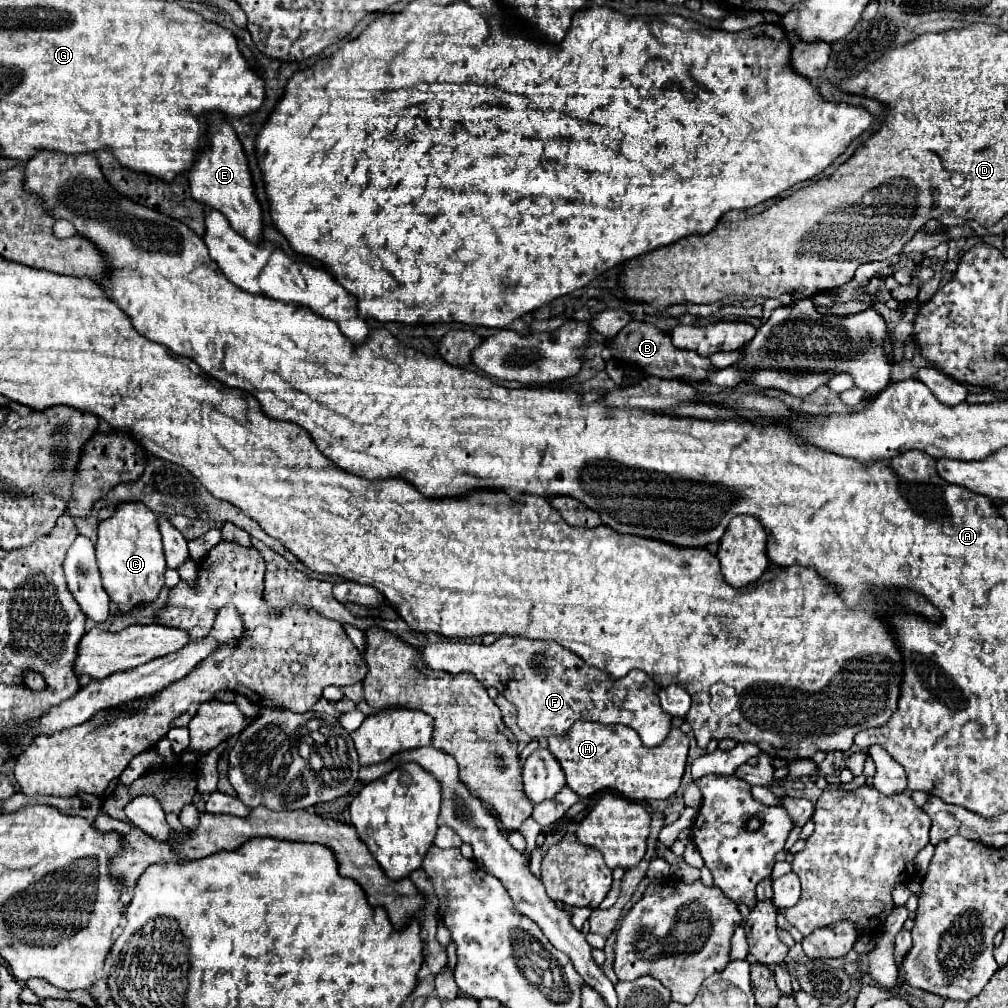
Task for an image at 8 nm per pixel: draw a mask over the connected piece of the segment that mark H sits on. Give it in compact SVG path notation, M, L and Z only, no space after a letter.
M582 721L574 723L566 735L550 737L548 749L560 761L566 773L566 785L580 797L588 797L600 789L612 789L632 801L666 799L680 787L688 755L688 737L680 729L672 729L662 745L646 749L638 733L626 725Z

